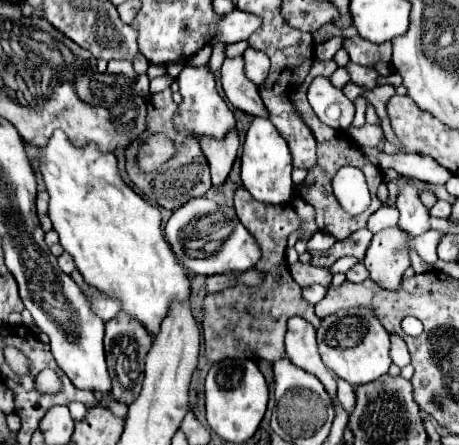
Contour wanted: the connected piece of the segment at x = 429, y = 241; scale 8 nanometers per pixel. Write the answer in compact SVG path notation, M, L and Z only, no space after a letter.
M428 230L424 232L422 236L418 238L412 238L408 240L408 248L410 250L416 250L420 254L420 258L428 264L428 266L434 266L438 256L436 256L436 246L438 246L438 240L442 238L440 232L434 232L434 230Z

